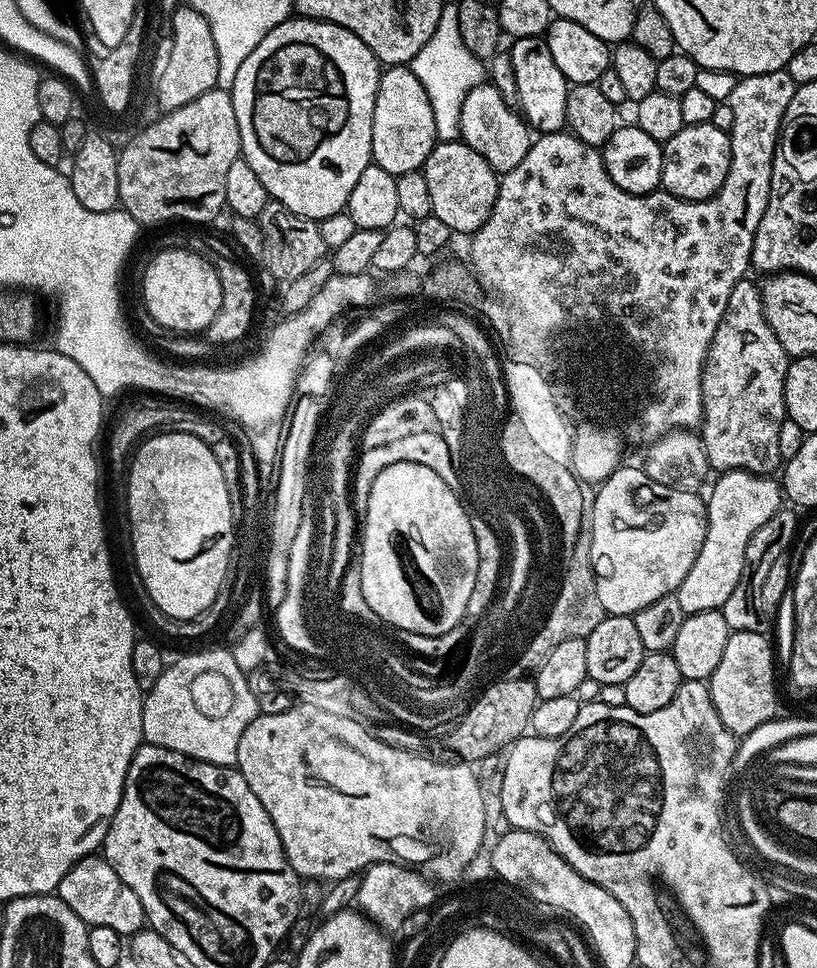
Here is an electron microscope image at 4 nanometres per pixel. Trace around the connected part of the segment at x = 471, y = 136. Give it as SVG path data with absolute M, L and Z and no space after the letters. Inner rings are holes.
M485 82L470 90L466 102L462 102L460 139L478 150L497 174L503 174L514 170L514 166L526 158L534 136L523 115L516 108L506 106L506 98L502 98L500 91L491 82Z

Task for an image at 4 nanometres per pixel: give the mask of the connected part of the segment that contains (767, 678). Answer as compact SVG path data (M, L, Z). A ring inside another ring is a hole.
M729 631L722 659L706 682L714 710L718 710L718 718L722 718L722 726L737 738L748 736L752 730L773 719L772 701L778 697L778 677L776 656L768 638L763 632Z

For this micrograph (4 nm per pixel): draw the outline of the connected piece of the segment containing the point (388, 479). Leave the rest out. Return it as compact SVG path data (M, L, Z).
M403 458L397 459L394 466L386 466L386 470L382 470L382 474L378 474L378 478L374 478L374 482L370 486L370 498L366 506L366 514L362 517L362 535L358 540L358 565L364 571L364 575L360 577L364 581L361 586L368 594L368 601L371 601L376 612L388 620L396 621L396 624L414 629L414 634L424 635L440 635L466 620L466 606L470 606L469 597L474 591L474 578L478 578L478 542L474 542L474 523L473 517L468 517L468 512L464 509L462 501L456 497L454 489L448 485L449 481L445 477L440 476L434 470L430 470L430 466L420 464L418 462L410 462Z

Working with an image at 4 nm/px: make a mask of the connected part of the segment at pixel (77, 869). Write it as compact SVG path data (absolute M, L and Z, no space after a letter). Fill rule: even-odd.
M93 854L82 857L62 878L56 887L55 895L59 896L82 922L89 926L110 926L121 938L130 938L134 933L145 927L146 921L142 902L138 902L138 894L118 878L114 866L104 859L103 855Z

